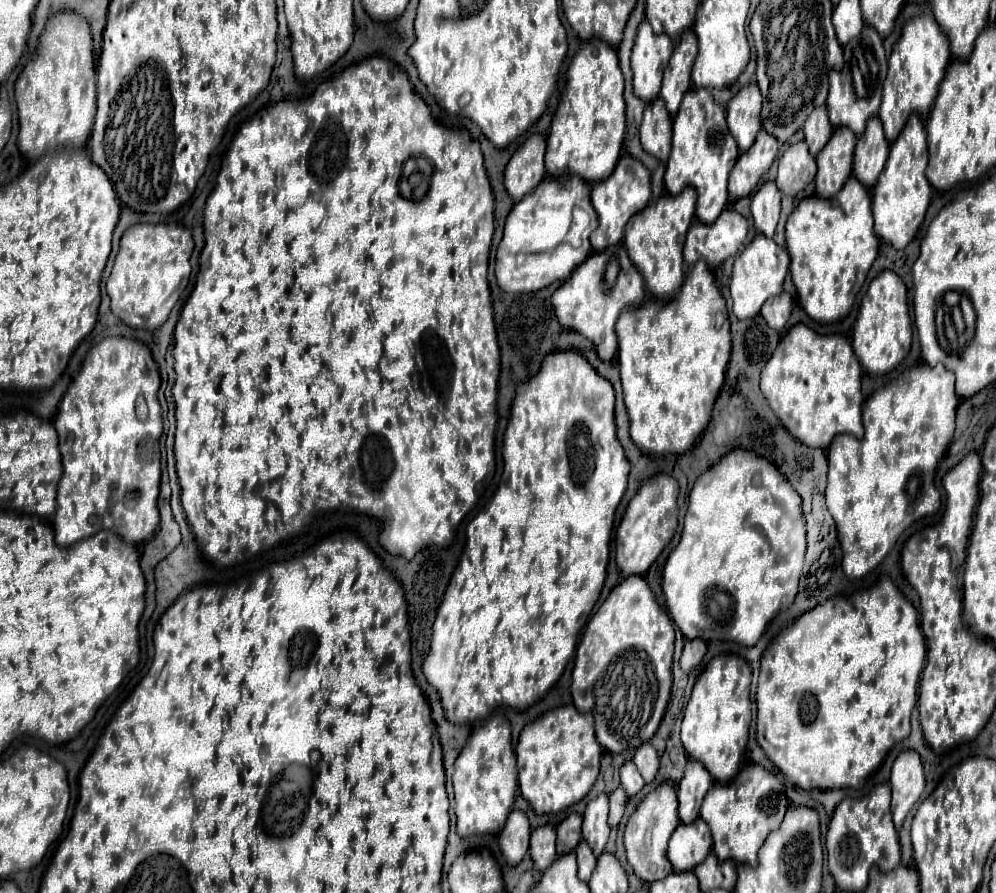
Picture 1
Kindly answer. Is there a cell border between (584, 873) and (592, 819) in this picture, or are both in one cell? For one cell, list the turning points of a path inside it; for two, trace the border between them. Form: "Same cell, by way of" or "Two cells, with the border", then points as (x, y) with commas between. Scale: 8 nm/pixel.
Two cells, with the border (582, 838), (589, 844), (589, 847), (591, 847), (591, 849), (593, 850), (593, 855), (595, 855), (596, 858)

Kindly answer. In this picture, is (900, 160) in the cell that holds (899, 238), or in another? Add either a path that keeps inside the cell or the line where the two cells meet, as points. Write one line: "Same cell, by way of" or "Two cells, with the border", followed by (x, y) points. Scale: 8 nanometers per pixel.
Same cell, by way of (891, 197)

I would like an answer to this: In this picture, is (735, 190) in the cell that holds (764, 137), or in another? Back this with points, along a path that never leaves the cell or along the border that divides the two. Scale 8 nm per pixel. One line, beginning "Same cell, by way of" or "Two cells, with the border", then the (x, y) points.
Same cell, by way of (756, 156), (749, 184)

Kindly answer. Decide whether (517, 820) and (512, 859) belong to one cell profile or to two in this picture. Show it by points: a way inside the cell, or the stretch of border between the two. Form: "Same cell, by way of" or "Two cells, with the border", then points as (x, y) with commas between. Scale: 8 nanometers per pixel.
Same cell, by way of (515, 840)

